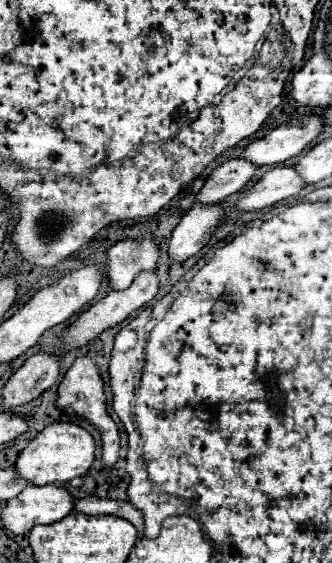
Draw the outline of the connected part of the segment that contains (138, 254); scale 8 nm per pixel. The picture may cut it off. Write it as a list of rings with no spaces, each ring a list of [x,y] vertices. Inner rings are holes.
[[[152,232],[140,238],[124,238],[108,250],[106,274],[110,288],[128,288],[138,272],[154,270],[160,258],[160,248]]]

